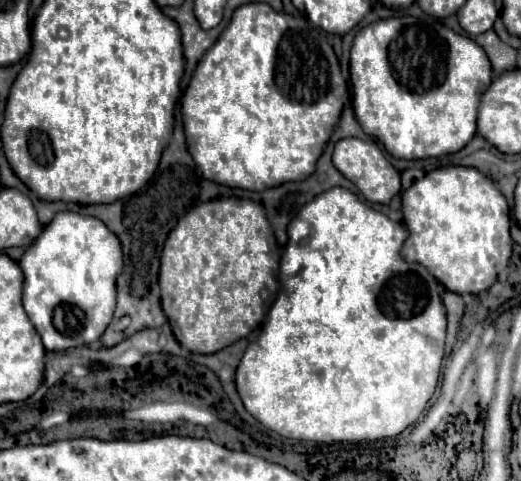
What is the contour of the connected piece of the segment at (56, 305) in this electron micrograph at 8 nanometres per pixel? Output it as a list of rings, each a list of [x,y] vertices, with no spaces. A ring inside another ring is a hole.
[[[57,212],[19,260],[25,274],[23,306],[47,350],[85,346],[105,332],[115,310],[115,280],[123,270],[119,238],[93,216]]]

